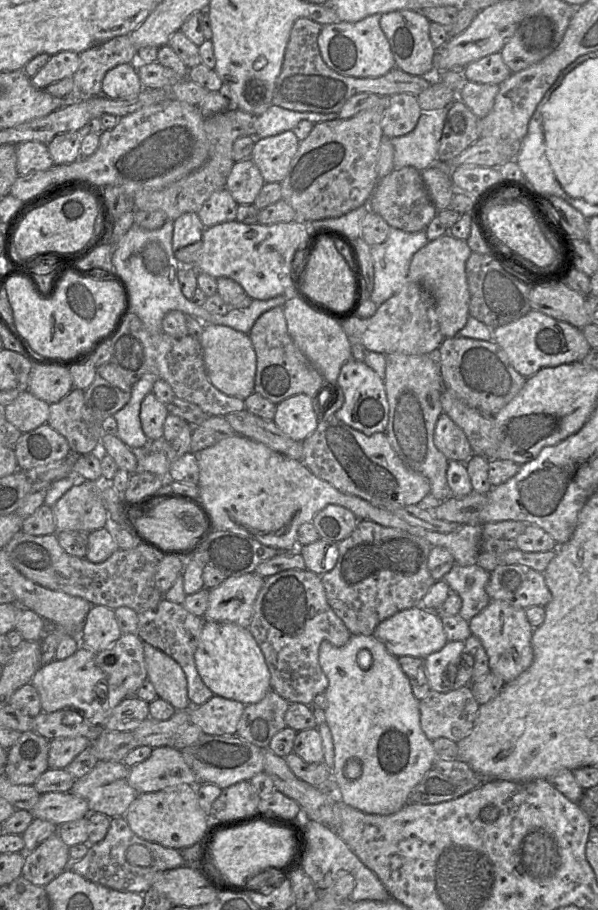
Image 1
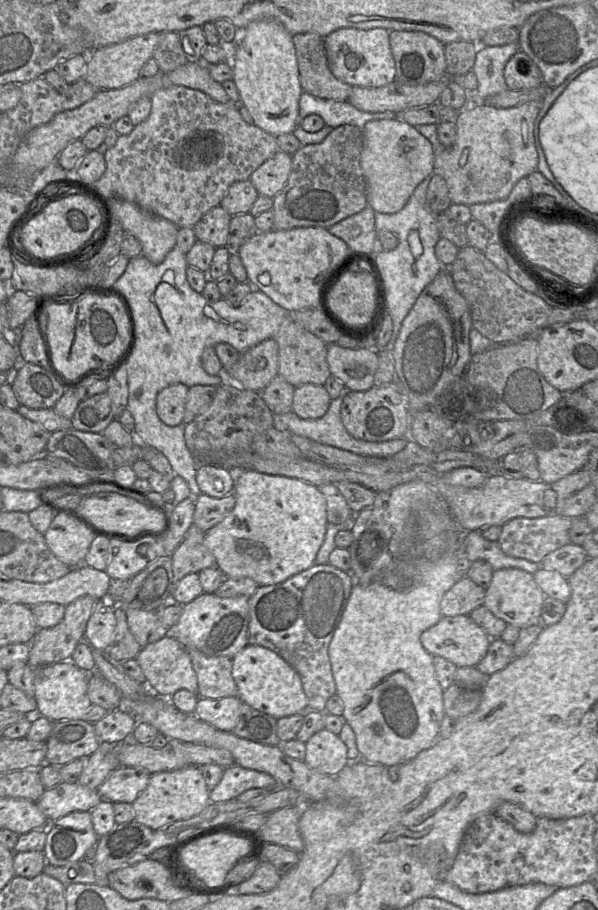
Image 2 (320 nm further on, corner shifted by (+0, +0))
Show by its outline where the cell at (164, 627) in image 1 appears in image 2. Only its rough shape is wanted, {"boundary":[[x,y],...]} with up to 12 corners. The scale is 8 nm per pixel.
{"boundary":[[186,648],[198,696],[238,697],[232,658]]}

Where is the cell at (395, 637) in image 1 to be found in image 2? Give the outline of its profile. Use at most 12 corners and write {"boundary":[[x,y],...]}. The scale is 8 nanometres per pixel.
{"boundary":[[468,615],[443,616],[421,634],[432,656],[476,667],[491,639]]}

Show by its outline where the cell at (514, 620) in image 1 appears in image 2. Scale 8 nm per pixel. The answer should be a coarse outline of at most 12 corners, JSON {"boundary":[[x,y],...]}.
{"boundary":[[495,570],[483,606],[507,624],[540,622],[533,574]]}

